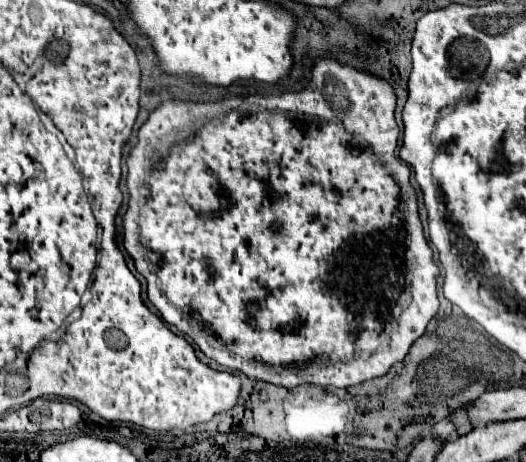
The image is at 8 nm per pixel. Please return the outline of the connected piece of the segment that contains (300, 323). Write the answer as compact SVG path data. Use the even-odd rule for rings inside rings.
M318 57L314 61L310 83L298 93L287 92L279 96L266 97L258 94L232 96L216 101L216 103L192 103L192 101L160 103L150 113L146 123L138 129L138 141L130 149L130 155L126 159L126 165L128 165L126 187L128 187L130 199L128 199L128 211L123 217L123 229L124 249L134 260L136 271L146 277L148 300L160 311L162 319L174 325L184 335L188 335L200 347L200 351L206 357L214 359L220 367L240 371L254 381L264 381L264 383L272 383L272 385L286 387L286 389L294 389L306 383L320 385L320 387L332 385L332 387L342 389L342 387L350 387L350 385L358 385L358 383L376 379L376 377L382 377L388 373L388 369L394 363L402 361L410 345L426 331L428 323L438 313L436 277L440 275L440 269L432 259L432 249L422 231L422 223L418 217L416 191L408 179L410 169L396 155L398 125L394 119L394 109L396 109L396 93L388 81L368 71L358 71L350 65L342 65L340 61L328 59L328 57ZM398 199L404 203L404 207L400 209L402 215L394 219L394 209L398 211ZM394 221L398 223L398 251L402 251L402 255L398 255L394 247L382 247L382 243L374 239L376 235L374 231L388 229L392 227ZM390 287L396 287L394 289L396 297L386 295Z

